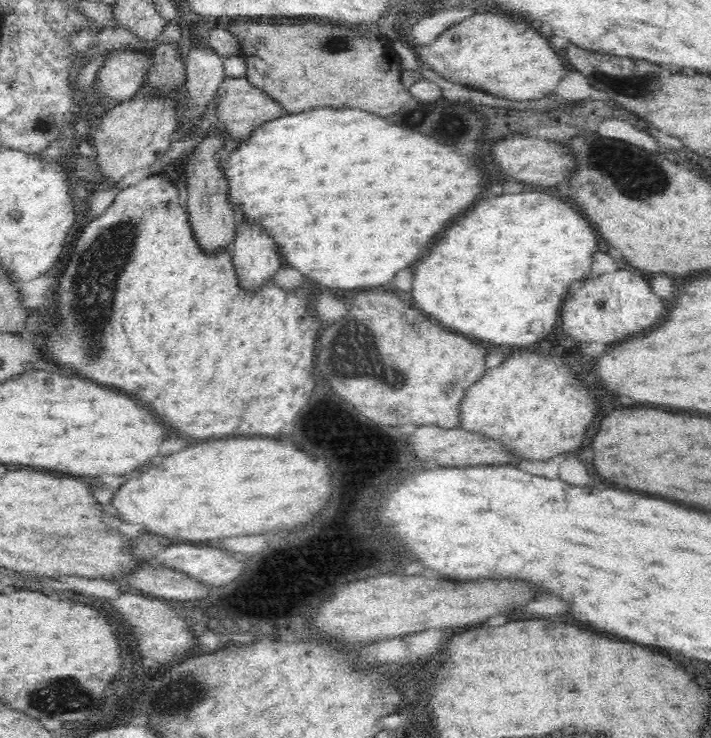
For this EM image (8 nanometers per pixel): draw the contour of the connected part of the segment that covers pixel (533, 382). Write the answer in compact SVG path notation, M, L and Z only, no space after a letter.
M516 352L502 366L489 368L468 388L460 404L458 427L492 437L526 461L546 459L580 448L590 424L596 420L598 404L588 386L580 382L562 356Z

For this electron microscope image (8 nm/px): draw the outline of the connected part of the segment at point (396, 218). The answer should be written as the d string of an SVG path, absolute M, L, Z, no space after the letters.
M314 108L308 112L294 114L294 116L282 116L272 122L268 120L268 124L266 122L260 124L246 141L240 142L239 146L230 153L228 162L220 160L220 167L228 183L232 184L230 186L232 204L240 204L246 218L260 222L268 230L268 234L274 236L274 240L280 246L282 256L292 268L300 270L304 276L310 276L322 286L344 288L344 290L360 288L364 284L366 284L364 288L372 288L376 284L392 282L396 272L412 266L422 256L422 252L432 246L430 238L442 232L452 222L452 218L462 214L484 190L482 186L484 174L478 168L476 160L468 160L464 154L456 154L454 146L440 144L432 136L424 136L414 130L404 130L380 116L374 116L370 112L356 110L356 108Z

